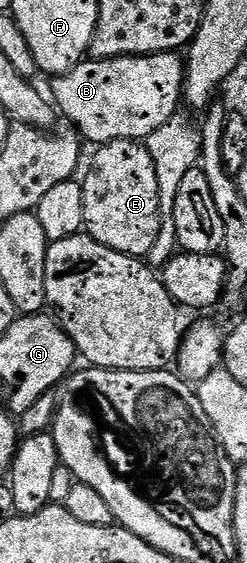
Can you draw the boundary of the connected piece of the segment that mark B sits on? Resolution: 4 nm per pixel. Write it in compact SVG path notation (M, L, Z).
M171 51L151 54L81 61L74 69L51 80L51 102L57 112L63 118L65 115L73 123L69 124L92 145L123 139L144 141L177 114L179 107L176 106L181 106L184 94L185 60Z

